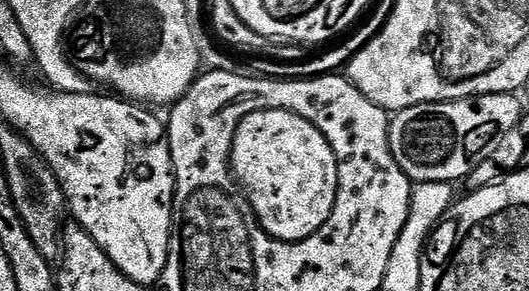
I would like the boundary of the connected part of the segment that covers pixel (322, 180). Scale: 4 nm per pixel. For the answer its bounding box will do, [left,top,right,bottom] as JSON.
[230,110,338,243]

